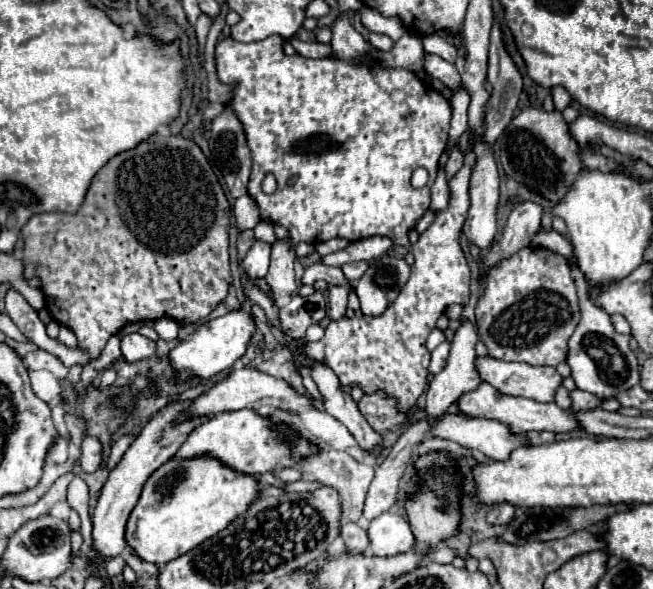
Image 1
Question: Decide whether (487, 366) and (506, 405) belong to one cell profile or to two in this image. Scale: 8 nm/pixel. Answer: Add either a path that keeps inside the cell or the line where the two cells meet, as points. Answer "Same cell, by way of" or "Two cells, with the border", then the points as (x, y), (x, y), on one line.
Two cells, with the border (483, 382), (491, 384), (496, 390), (499, 390), (499, 393), (505, 395), (531, 398), (532, 400), (543, 403), (555, 402)

